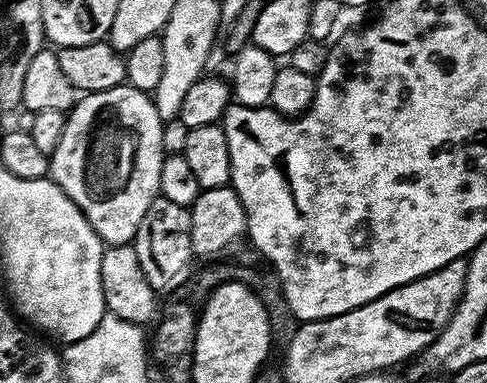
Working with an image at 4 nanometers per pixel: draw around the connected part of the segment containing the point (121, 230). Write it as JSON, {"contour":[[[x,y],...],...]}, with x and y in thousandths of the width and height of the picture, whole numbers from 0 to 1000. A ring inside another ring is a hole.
{"contour":[[[265,219],[228,227],[220,238],[175,243],[138,295],[138,332],[129,332],[129,363],[113,384],[101,426],[105,470],[166,543],[218,642],[263,640],[302,561],[302,540],[331,501],[326,446],[341,415],[335,384],[335,319],[308,245]]]}

